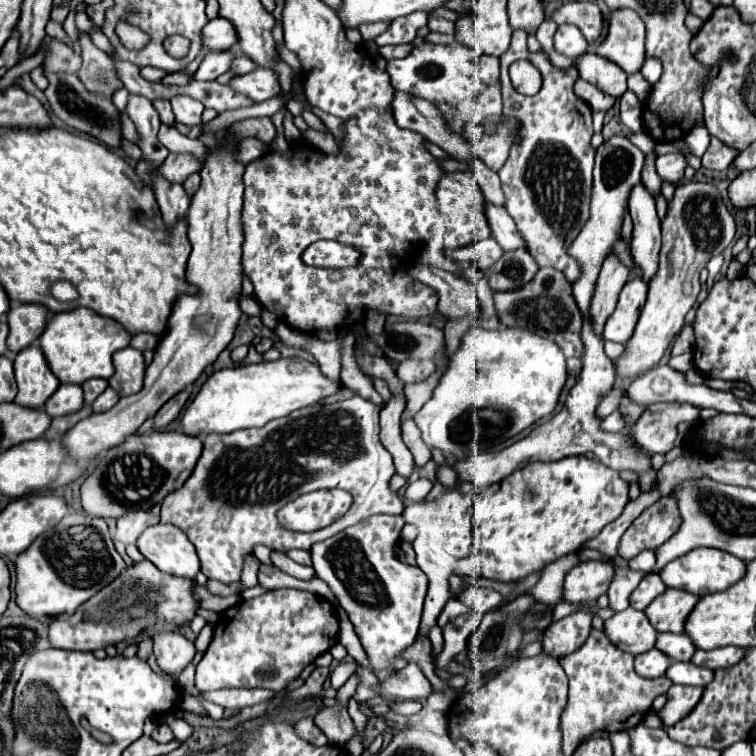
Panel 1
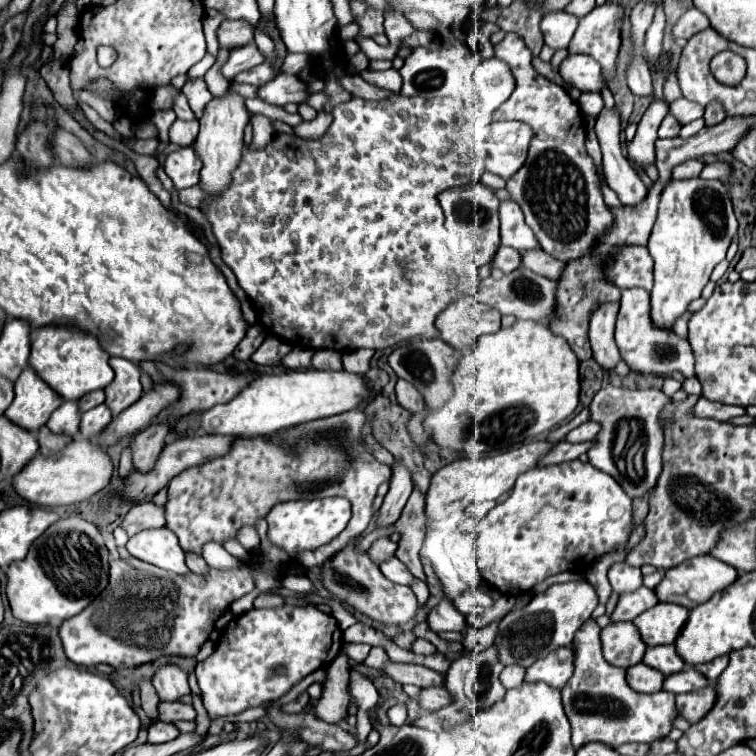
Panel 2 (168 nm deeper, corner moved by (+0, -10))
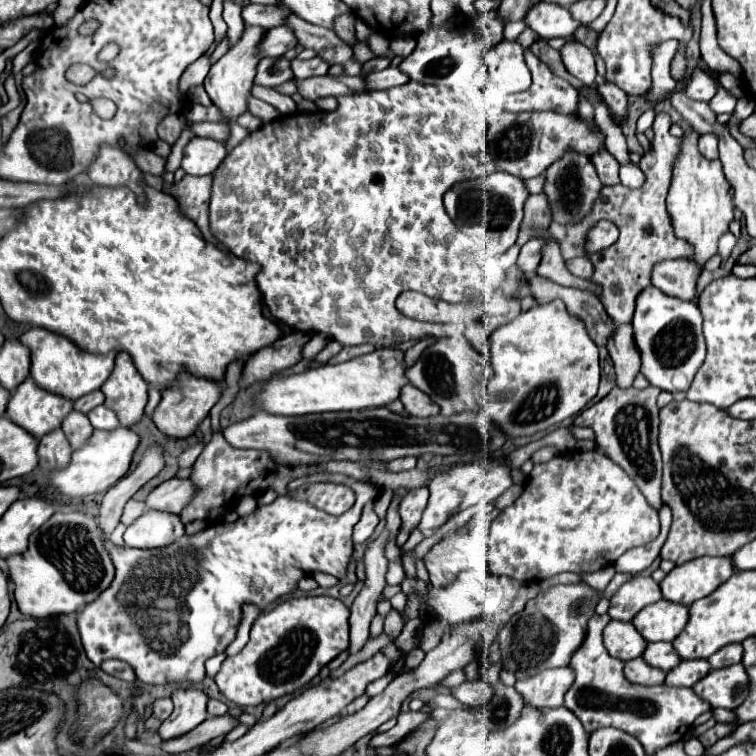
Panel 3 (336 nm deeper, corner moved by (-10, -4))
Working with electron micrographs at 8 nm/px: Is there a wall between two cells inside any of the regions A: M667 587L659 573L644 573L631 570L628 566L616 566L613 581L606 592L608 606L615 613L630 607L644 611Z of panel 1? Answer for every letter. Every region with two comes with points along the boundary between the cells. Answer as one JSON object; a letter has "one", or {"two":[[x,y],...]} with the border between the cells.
{"A":{"two":[[646,573],[628,597],[630,606]]}}

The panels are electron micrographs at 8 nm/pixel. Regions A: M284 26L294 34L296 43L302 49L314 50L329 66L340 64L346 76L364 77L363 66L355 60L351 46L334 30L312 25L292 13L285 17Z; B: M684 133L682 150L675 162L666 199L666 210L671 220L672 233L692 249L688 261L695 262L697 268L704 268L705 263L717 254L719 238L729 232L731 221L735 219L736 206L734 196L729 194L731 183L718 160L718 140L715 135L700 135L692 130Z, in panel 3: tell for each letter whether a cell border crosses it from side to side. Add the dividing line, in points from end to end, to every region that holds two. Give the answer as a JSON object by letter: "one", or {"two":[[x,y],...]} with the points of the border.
{"A":"one","B":{"two":[[700,135],[697,138],[698,151],[707,160],[717,159]]}}

